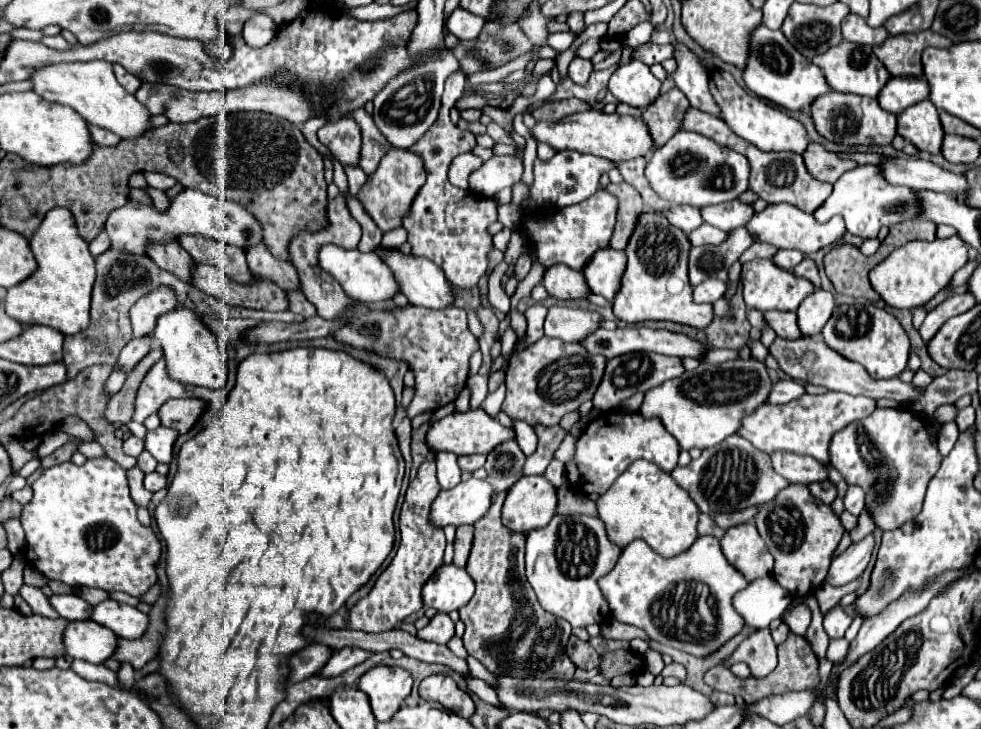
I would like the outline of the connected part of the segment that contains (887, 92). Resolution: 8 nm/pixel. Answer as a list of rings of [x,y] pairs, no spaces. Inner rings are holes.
[[[892,77],[888,85],[880,91],[878,103],[882,109],[898,115],[906,107],[916,105],[928,97],[928,83],[924,77],[910,79],[910,77]]]

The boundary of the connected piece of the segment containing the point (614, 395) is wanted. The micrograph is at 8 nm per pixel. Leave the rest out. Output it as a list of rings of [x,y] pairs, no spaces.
[[[626,353],[626,355],[620,355],[616,359],[610,359],[606,363],[606,371],[604,371],[604,379],[594,395],[594,407],[596,409],[602,409],[602,411],[608,411],[612,409],[614,405],[622,403],[624,399],[632,397],[634,393],[642,391],[646,393],[648,389],[668,381],[668,379],[674,379],[674,377],[680,377],[684,373],[684,365],[682,365],[682,359],[680,357],[668,357],[668,355],[658,355],[658,353]]]

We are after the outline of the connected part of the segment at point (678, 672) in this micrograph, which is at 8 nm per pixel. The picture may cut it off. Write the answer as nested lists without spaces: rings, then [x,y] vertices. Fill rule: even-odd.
[[[670,663],[670,665],[666,665],[664,671],[662,671],[662,677],[668,677],[668,675],[678,677],[682,683],[686,681],[686,669],[684,669],[680,663]]]

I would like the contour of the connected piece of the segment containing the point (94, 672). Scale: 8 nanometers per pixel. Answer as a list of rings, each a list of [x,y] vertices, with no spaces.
[[[74,659],[74,661],[72,661],[72,671],[74,671],[76,675],[80,675],[82,679],[86,679],[86,681],[100,681],[100,683],[118,687],[116,673],[110,671],[110,669],[106,669],[104,665],[94,665],[94,663],[88,663],[88,661]]]

